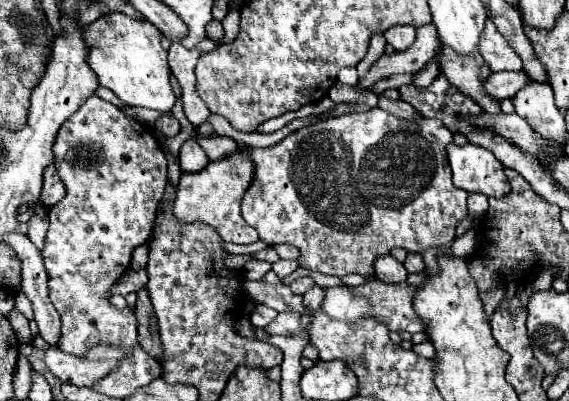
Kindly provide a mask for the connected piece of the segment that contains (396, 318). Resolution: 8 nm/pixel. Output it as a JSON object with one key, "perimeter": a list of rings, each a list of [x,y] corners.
{"perimeter":[[[372,279],[366,285],[358,287],[358,291],[370,297],[370,315],[374,315],[378,321],[384,321],[390,331],[424,331],[426,323],[418,319],[412,307],[414,295],[420,291],[420,285],[410,285],[408,281],[388,285],[378,279]]]}

